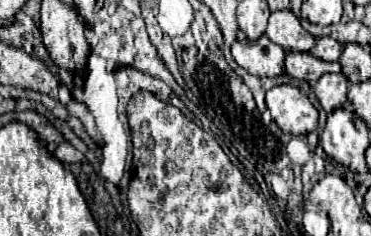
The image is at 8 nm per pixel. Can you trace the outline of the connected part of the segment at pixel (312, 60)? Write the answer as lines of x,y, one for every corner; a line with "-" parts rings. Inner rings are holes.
286,53
286,61
284,61
286,73
294,79
304,79
310,85
314,85
324,73
338,73
340,71
340,63
328,63
322,61
310,53

